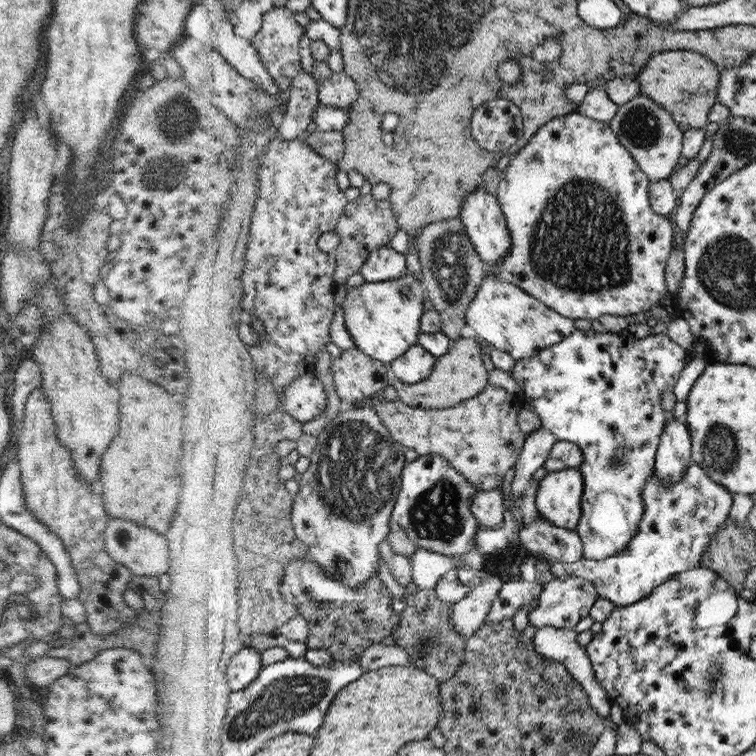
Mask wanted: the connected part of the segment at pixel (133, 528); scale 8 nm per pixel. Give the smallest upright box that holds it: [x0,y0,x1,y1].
[105,518,169,577]

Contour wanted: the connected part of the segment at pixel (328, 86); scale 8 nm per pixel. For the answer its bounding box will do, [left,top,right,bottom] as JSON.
[320,71,361,109]

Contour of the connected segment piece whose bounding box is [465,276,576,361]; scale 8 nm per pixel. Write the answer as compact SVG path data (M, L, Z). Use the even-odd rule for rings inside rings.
M495 276L483 279L465 312L465 319L477 336L492 344L495 349L507 352L516 361L533 357L545 348L562 343L576 330L571 317L548 308L543 301L536 300L536 297L509 282L497 280Z

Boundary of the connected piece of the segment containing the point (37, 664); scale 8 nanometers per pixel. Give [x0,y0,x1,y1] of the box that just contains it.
[24,654,72,689]

